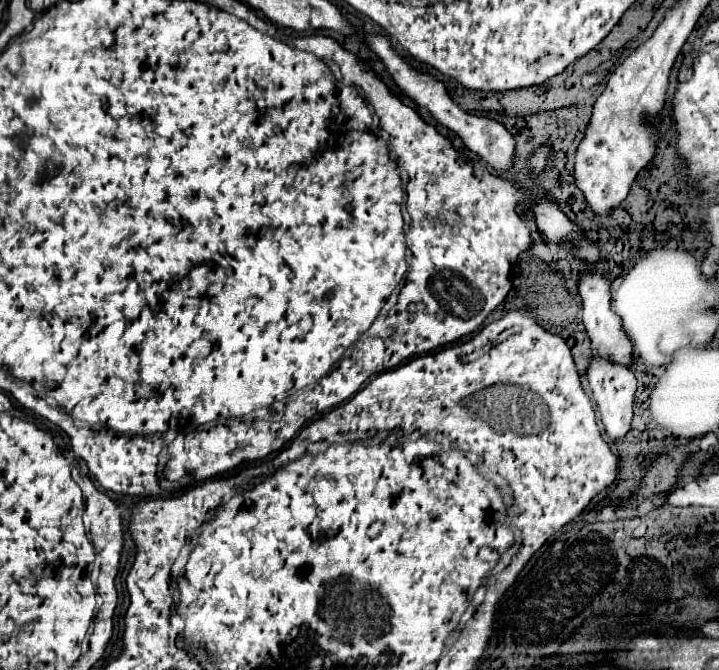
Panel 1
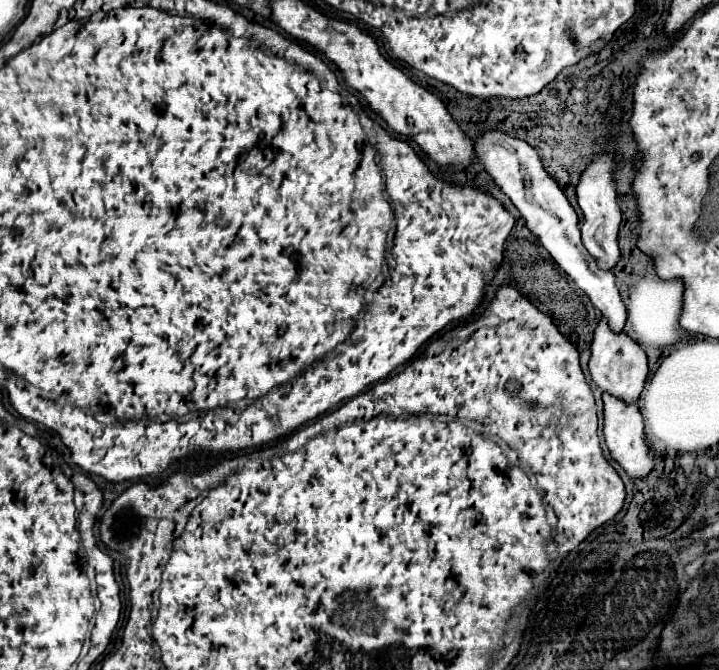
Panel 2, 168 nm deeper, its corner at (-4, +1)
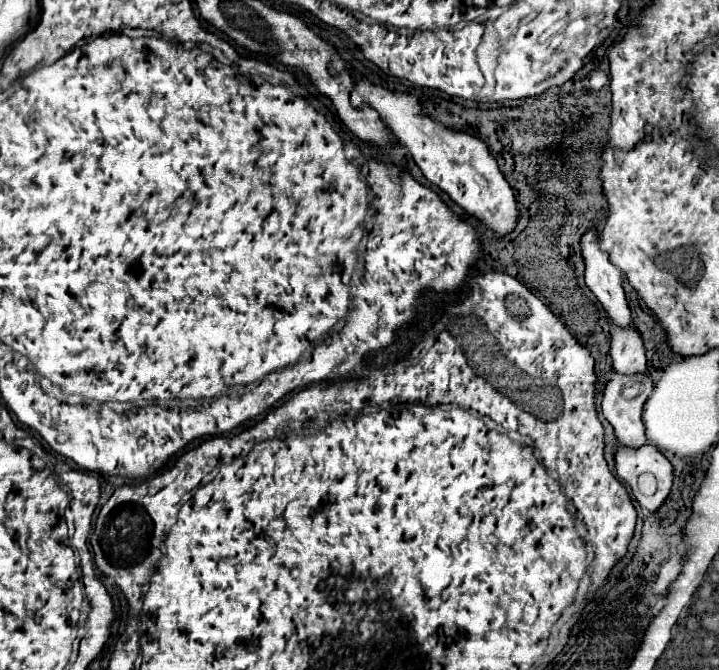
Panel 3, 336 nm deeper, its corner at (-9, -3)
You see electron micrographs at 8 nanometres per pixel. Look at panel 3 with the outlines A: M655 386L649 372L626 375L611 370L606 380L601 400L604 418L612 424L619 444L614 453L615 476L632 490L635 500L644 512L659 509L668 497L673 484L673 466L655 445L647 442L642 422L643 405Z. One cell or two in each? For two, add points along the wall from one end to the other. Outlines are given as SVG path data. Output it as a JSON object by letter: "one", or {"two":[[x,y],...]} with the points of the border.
{"A":{"two":[[646,441],[644,444],[635,446],[619,444]]}}

